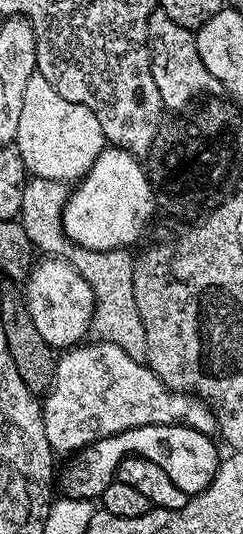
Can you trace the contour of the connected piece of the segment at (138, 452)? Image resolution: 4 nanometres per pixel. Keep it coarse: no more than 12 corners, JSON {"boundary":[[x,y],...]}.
{"boundary":[[139,426],[75,451],[66,498],[99,499],[129,456],[200,494],[222,454],[189,426]]}

